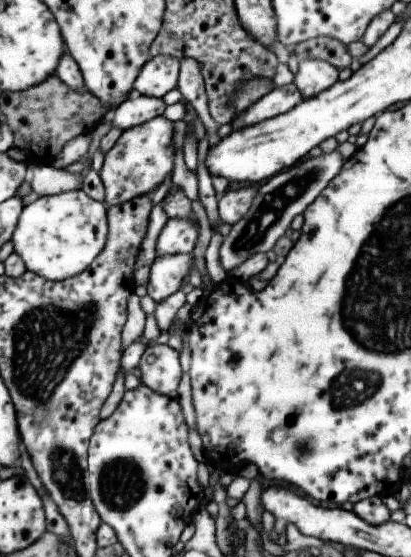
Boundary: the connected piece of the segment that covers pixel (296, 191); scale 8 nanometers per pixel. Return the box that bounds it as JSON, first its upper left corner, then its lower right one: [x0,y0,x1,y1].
[219,148,344,273]

